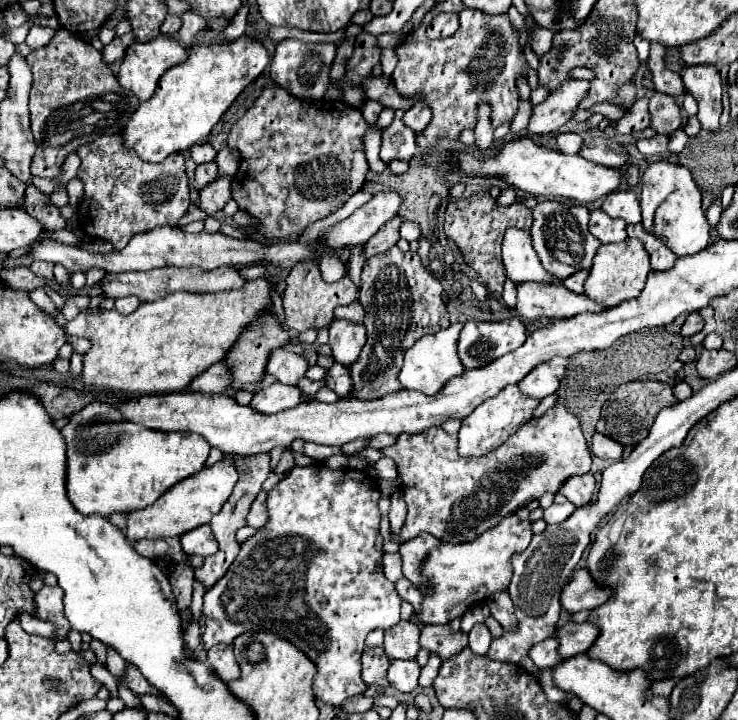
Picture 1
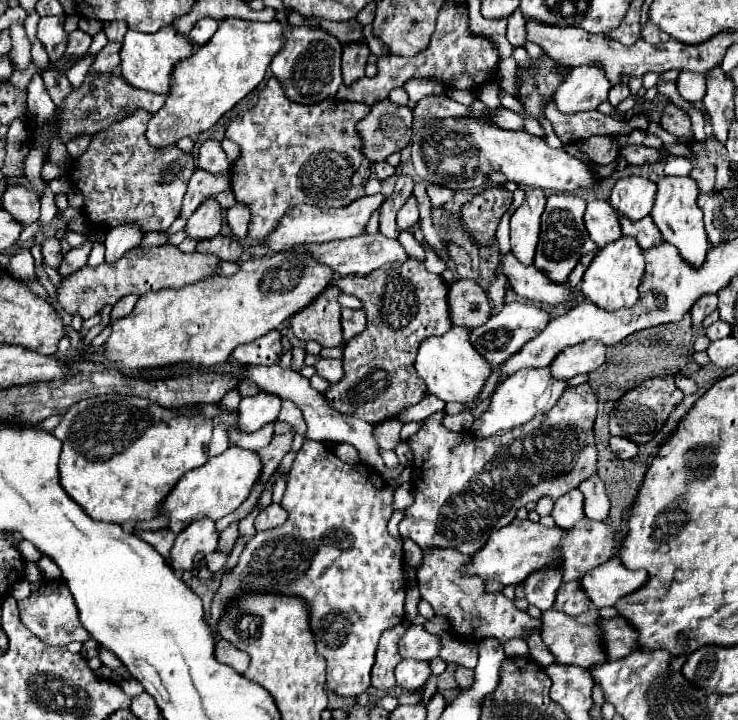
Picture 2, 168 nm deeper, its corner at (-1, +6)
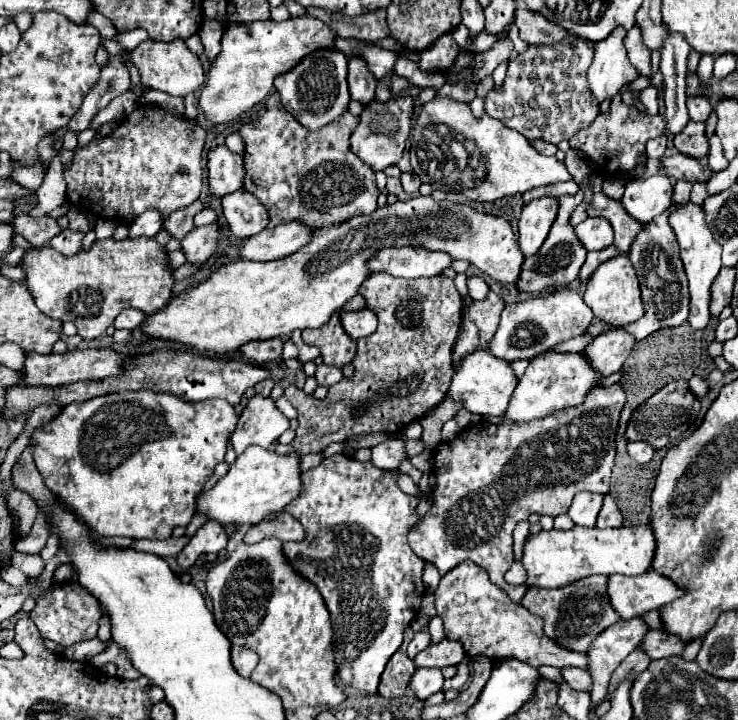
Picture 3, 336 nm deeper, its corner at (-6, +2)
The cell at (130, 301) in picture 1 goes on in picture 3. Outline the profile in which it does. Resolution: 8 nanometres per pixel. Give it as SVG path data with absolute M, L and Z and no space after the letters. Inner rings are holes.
M125 308L125 310L115 318L113 326L115 326L115 328L129 328L129 330L133 330L133 328L137 328L143 320L145 320L145 314L143 314L141 310L137 310L137 308Z

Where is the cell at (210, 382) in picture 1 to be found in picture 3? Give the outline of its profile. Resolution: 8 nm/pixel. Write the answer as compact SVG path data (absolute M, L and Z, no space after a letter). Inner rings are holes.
M389 438L371 448L371 462L381 470L395 470L405 458L405 446L399 438Z

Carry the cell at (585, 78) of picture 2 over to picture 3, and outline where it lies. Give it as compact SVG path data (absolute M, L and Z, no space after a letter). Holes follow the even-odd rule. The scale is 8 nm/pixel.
M617 28L605 40L595 44L595 56L587 70L587 82L597 102L613 98L627 84L627 78L635 80L639 76L625 52L625 34L627 32L623 28Z

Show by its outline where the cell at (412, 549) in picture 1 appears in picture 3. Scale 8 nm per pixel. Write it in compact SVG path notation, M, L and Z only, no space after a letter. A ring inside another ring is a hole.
M461 562L441 576L435 590L435 608L437 616L443 618L445 636L461 642L469 656L479 654L487 658L517 658L529 666L549 664L555 668L587 668L585 654L567 650L553 638L547 638L543 634L543 618L531 614L521 604L511 602L511 598L499 586L489 582L487 572L473 562Z

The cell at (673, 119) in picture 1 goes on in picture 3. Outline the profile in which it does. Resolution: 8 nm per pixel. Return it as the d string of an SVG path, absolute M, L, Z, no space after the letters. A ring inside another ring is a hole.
M689 120L687 126L679 134L675 134L673 144L681 154L703 160L709 152L709 142L707 142L707 136L705 136L705 124Z

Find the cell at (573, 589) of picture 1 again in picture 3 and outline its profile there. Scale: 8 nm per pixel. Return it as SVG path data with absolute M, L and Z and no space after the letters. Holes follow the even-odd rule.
M643 572L639 576L611 574L607 576L607 596L613 610L623 618L637 618L649 610L673 602L683 590L669 578L657 572Z

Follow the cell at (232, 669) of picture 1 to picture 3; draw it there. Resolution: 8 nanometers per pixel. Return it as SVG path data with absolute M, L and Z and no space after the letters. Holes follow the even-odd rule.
M231 646L231 662L233 662L233 668L241 676L249 676L253 672L253 668L257 666L257 654L253 650L247 650L241 646Z

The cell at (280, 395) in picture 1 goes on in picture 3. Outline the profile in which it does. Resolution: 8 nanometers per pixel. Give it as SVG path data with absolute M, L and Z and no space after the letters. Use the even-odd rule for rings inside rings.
M255 394L243 408L237 428L231 434L231 442L237 454L241 454L251 444L269 448L271 442L277 440L287 428L289 418L275 406L275 402Z

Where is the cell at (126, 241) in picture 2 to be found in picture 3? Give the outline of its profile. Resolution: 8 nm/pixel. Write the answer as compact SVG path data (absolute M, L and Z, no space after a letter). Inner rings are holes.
M157 210L143 212L139 218L135 218L129 224L129 238L141 238L141 236L153 238L161 228L163 228L163 224L161 224L161 218L159 218Z

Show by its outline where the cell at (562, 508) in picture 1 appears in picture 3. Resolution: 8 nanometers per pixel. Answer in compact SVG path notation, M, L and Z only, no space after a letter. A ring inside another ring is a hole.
M583 492L583 494L577 494L573 498L573 504L569 508L569 518L579 524L579 526L595 526L595 520L597 520L597 514L601 510L601 500L603 496L601 494L593 494L593 492Z

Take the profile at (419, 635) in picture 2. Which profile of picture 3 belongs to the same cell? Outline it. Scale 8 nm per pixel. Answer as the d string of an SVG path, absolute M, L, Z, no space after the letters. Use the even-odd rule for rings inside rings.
M443 638L437 644L429 644L423 652L415 656L413 662L425 662L419 666L427 666L427 668L445 668L445 666L457 666L463 658L465 658L463 646L459 646L459 642L455 640Z

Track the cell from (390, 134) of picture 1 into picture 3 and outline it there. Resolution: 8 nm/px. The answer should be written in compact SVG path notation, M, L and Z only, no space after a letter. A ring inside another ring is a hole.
M399 96L391 98L383 104L371 102L361 114L361 122L351 134L351 152L369 164L375 172L385 170L391 164L397 164L403 156L407 136L411 132L411 116L413 116L413 98L411 96Z

